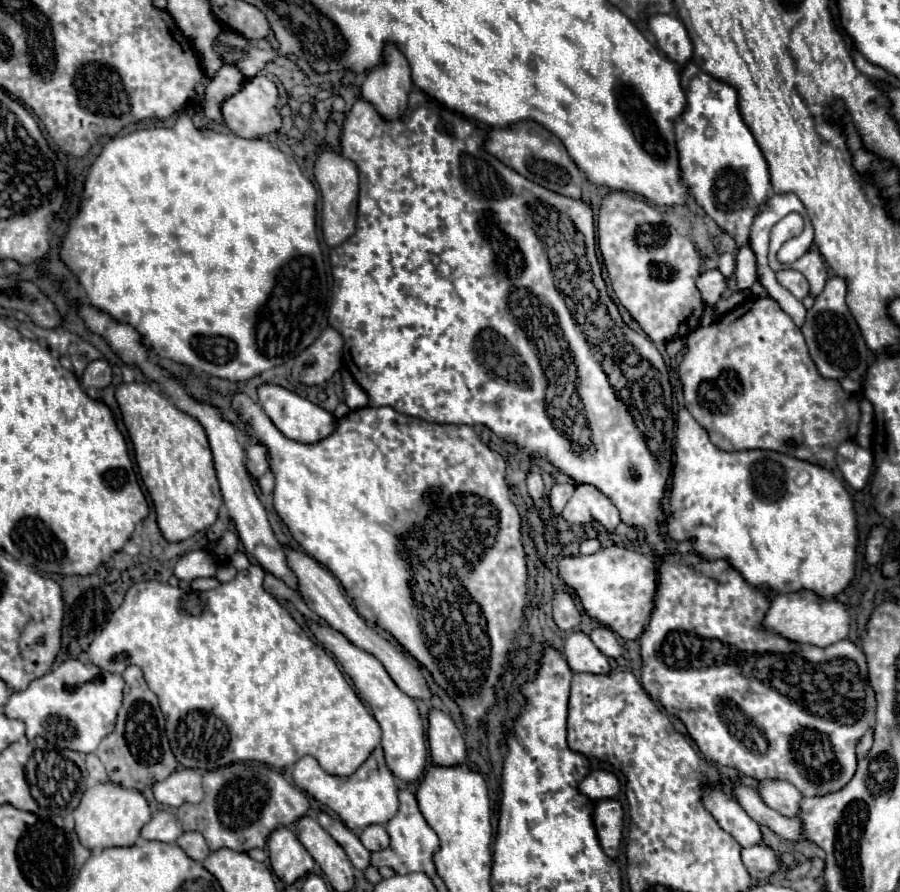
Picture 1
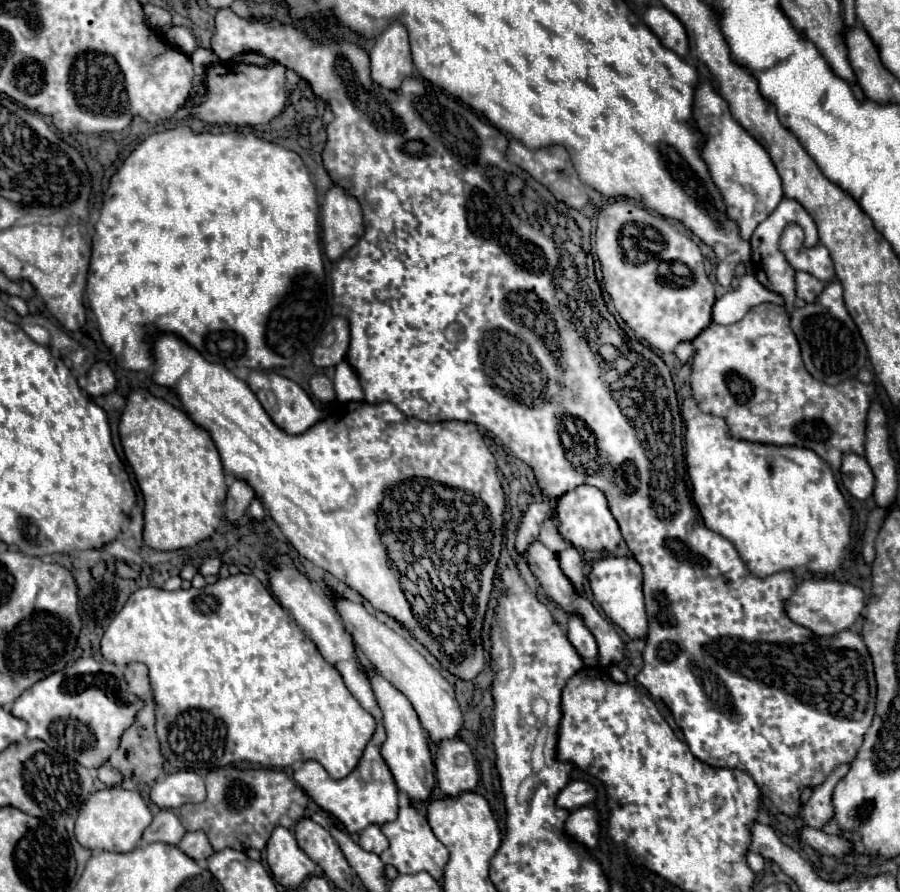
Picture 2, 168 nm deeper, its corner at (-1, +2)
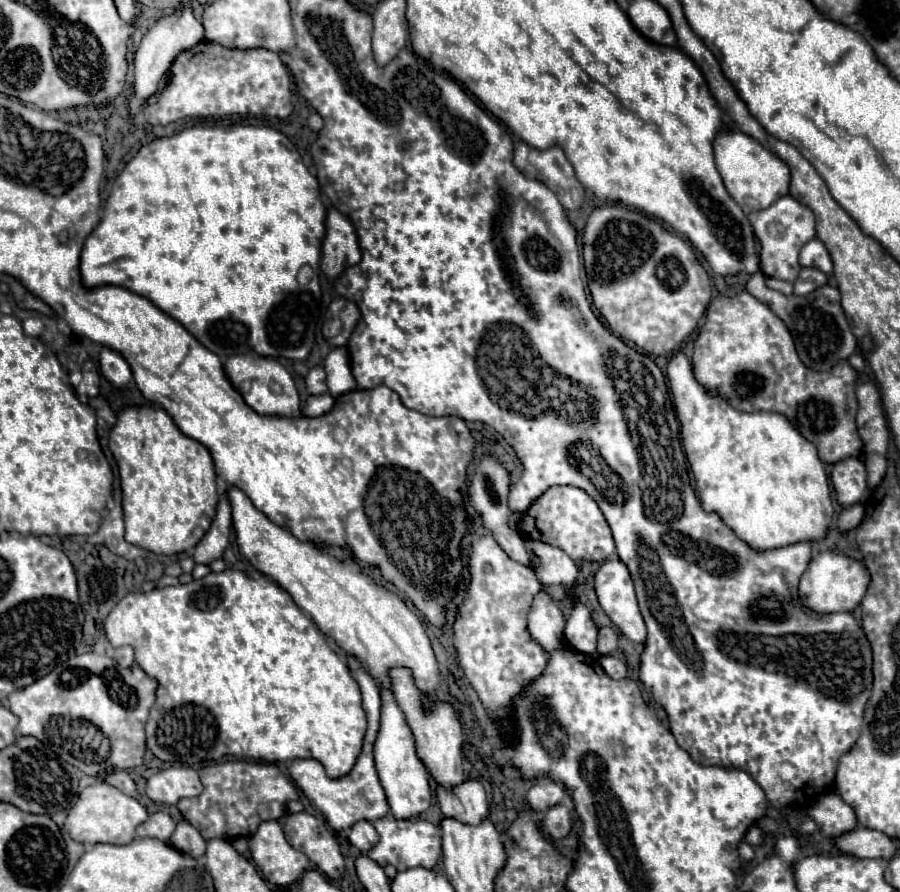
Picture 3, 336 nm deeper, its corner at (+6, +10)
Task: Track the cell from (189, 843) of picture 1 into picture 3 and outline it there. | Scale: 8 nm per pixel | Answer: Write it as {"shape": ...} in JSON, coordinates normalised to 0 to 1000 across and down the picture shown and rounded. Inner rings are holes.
{"shape":[[[207,919],[198,922],[191,939],[189,939],[189,946],[193,951],[198,951],[200,955],[213,960],[213,962],[222,962],[227,955],[229,955],[229,942],[222,937],[222,933]]]}

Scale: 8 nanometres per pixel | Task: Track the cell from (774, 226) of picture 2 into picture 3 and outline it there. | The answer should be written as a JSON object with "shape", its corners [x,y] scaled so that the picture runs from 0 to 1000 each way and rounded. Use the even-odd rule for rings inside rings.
{"shape":[[[869,220],[856,233],[831,240],[831,247],[833,247],[838,262],[844,271],[844,276],[847,276],[847,280],[844,280],[844,303],[847,303],[847,307],[856,309],[856,312],[882,316],[887,305],[889,305],[887,283],[907,262],[902,235],[893,229],[889,229],[887,224],[882,224],[880,220]]]}

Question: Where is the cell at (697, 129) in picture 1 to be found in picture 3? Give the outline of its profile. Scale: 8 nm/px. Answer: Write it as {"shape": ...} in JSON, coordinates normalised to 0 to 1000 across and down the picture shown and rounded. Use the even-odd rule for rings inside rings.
{"shape":[[[807,146],[793,155],[793,177],[809,217],[827,235],[827,240],[849,235],[860,224],[876,217],[878,206],[876,186],[864,175],[847,166],[838,155],[822,146]]]}

